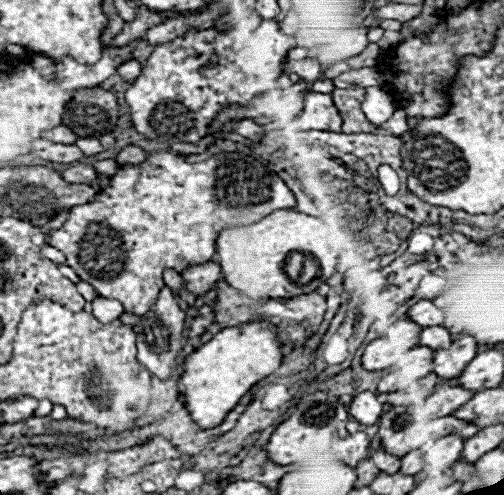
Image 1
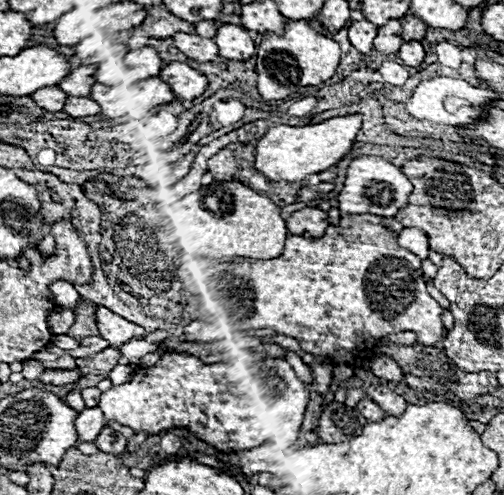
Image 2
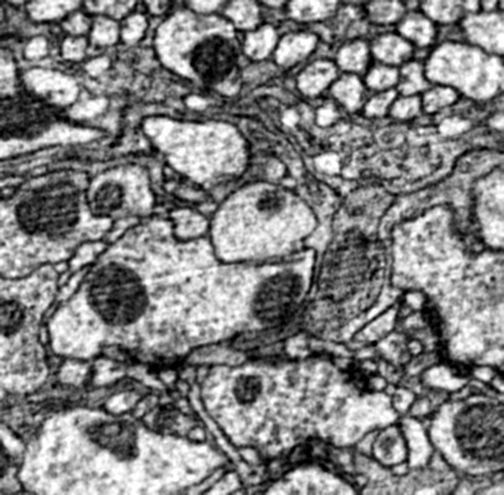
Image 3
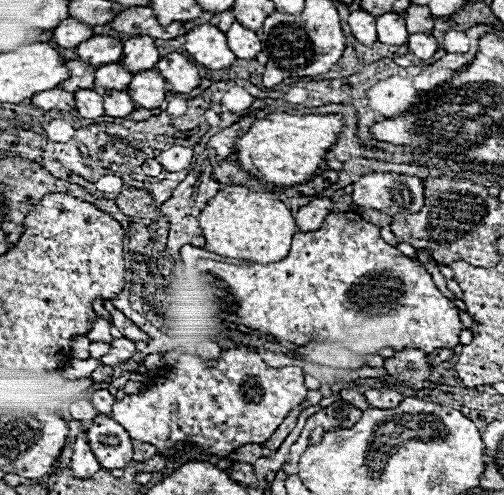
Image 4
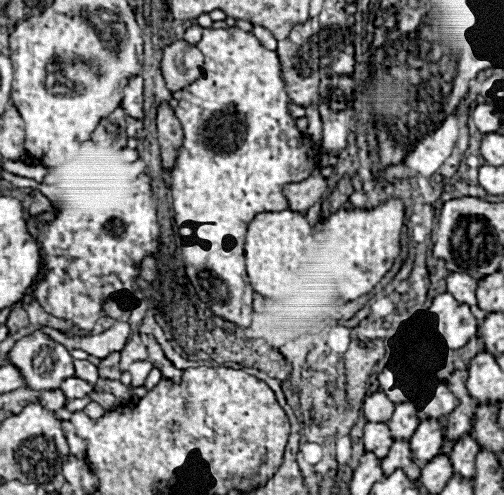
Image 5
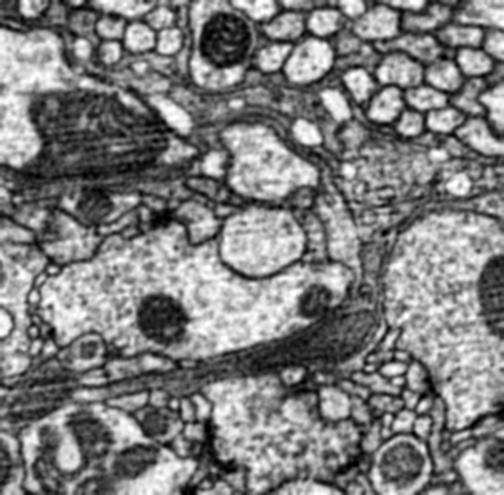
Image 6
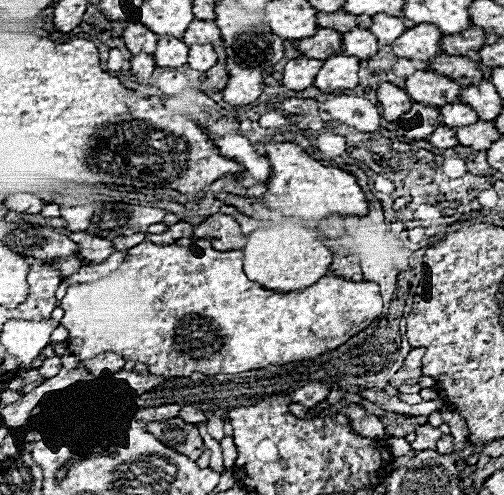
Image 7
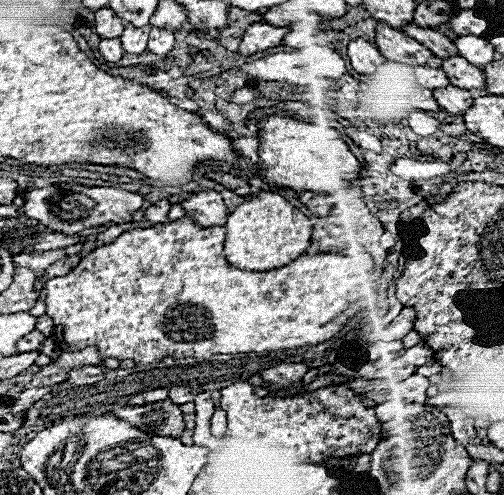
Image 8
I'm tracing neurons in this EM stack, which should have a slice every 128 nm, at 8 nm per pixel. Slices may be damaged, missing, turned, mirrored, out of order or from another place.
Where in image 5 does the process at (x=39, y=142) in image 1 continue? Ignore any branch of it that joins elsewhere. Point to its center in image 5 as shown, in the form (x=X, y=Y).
(x=133, y=94)

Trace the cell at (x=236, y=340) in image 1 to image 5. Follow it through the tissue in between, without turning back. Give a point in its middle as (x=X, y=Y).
(x=360, y=246)

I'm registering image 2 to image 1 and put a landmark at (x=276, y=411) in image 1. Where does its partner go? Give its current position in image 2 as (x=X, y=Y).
(x=310, y=93)

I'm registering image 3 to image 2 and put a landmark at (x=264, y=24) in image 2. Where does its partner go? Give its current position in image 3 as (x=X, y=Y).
(x=233, y=19)

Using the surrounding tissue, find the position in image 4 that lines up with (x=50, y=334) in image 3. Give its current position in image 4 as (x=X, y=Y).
(x=455, y=329)

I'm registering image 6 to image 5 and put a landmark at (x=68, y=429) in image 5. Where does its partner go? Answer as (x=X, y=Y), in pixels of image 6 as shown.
(x=461, y=432)

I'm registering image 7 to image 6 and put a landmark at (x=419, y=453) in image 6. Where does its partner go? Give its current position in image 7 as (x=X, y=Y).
(x=442, y=470)

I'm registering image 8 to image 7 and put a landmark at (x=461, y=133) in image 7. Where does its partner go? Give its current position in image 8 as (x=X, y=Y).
(x=430, y=95)

